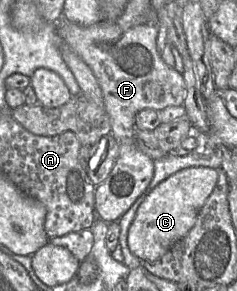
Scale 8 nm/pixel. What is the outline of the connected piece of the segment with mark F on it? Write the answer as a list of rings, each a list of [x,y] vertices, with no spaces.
[[[61,20],[57,32],[93,71],[110,117],[111,133],[118,143],[135,143],[135,116],[139,111],[159,111],[183,104],[183,74],[170,68],[157,51],[157,24],[145,23],[123,30],[115,20],[101,20],[89,26]]]

